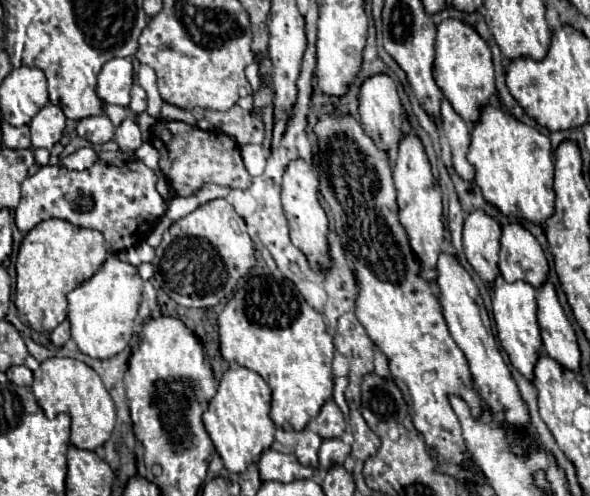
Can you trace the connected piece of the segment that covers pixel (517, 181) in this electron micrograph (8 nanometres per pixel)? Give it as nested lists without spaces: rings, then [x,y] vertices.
[[[488,106],[472,128],[468,160],[476,168],[474,182],[480,186],[484,198],[506,218],[544,224],[554,214],[554,156],[548,136],[518,122],[500,106]]]

